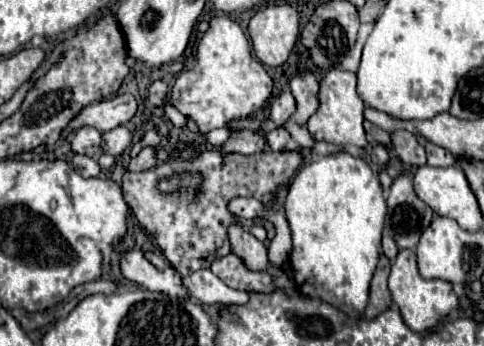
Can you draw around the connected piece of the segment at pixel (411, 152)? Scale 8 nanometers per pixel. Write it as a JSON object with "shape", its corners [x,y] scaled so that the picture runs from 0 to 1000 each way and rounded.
{"shape":[[[814,379],[810,384],[810,436],[847,483],[868,483],[880,471],[880,436],[860,408],[847,379]]]}

